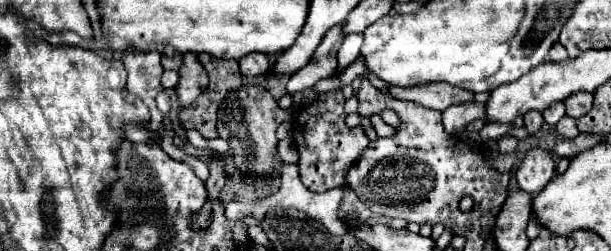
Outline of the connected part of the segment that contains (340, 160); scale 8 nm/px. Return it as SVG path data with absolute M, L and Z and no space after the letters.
M340 91L322 93L320 99L314 103L314 107L330 107L330 117L316 113L314 117L310 117L312 121L304 121L294 131L296 149L300 153L300 161L298 161L300 177L302 177L302 183L314 193L324 193L328 189L344 185L348 169L360 159L360 153L368 145L364 127L346 127L344 101L346 99Z

